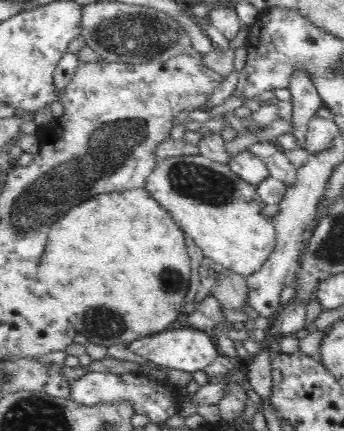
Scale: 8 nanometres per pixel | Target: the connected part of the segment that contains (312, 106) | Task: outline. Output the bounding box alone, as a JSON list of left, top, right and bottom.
[288,72,324,150]

